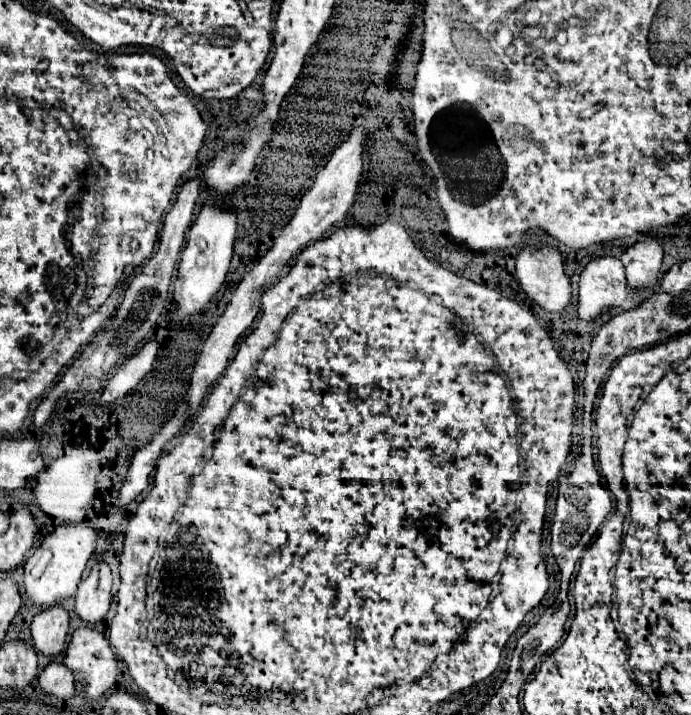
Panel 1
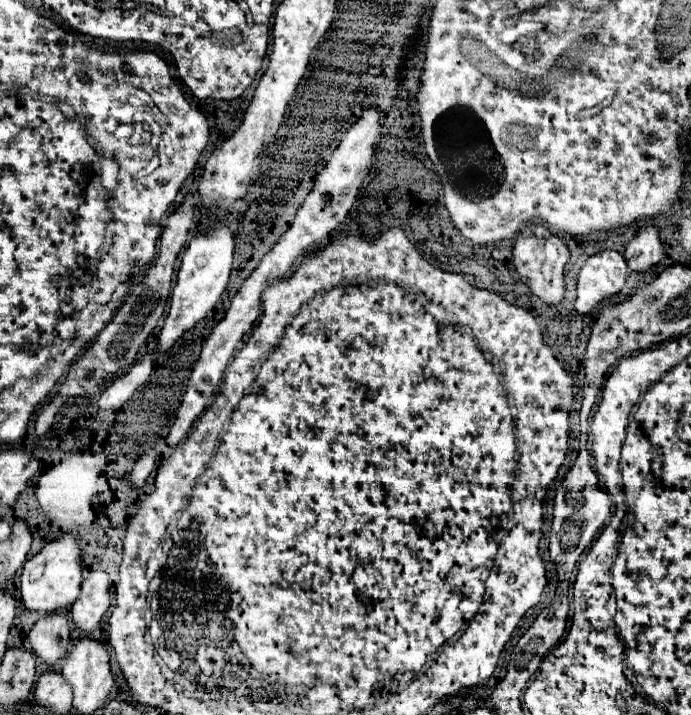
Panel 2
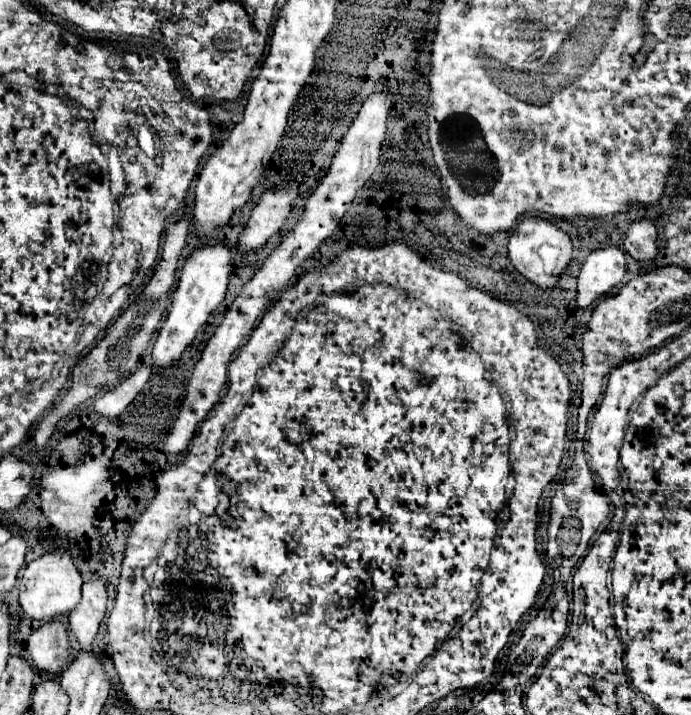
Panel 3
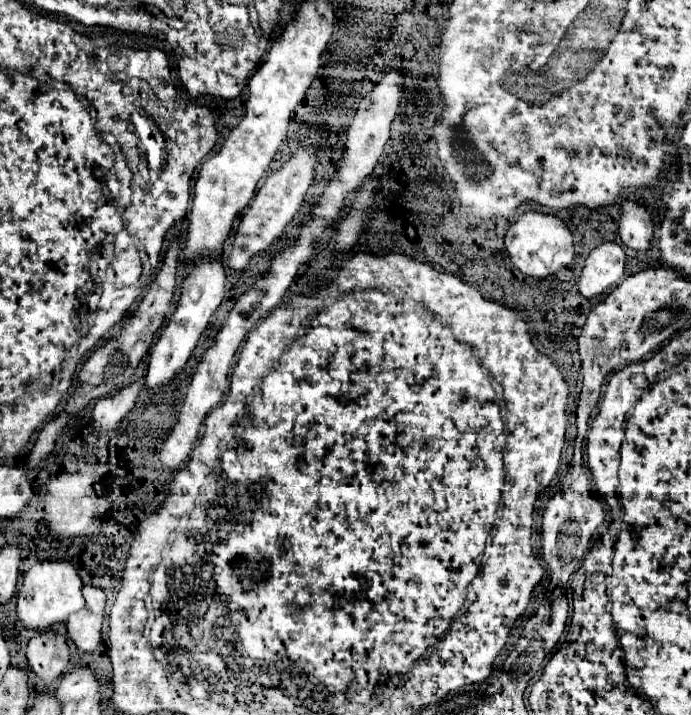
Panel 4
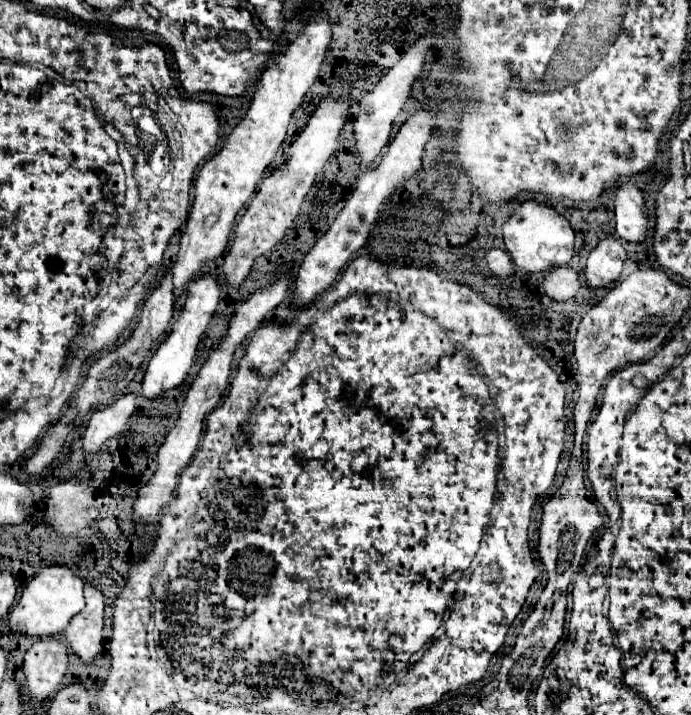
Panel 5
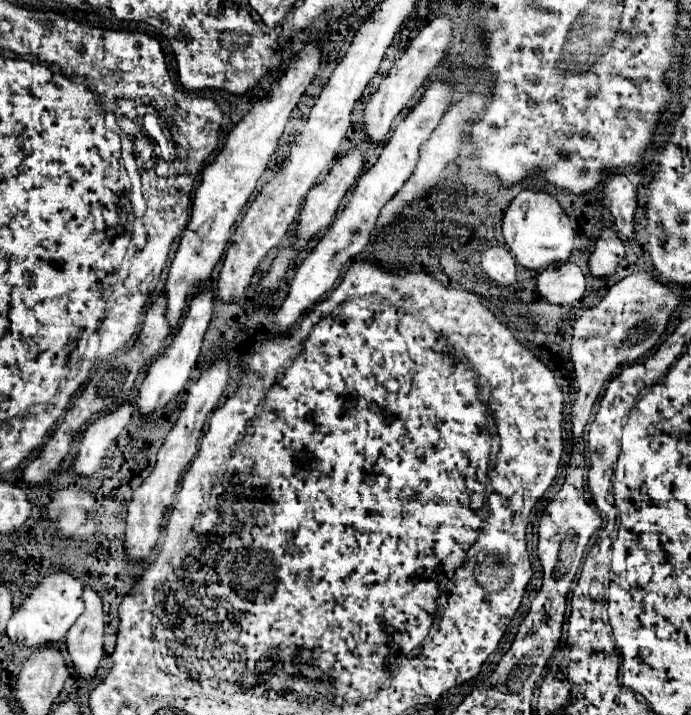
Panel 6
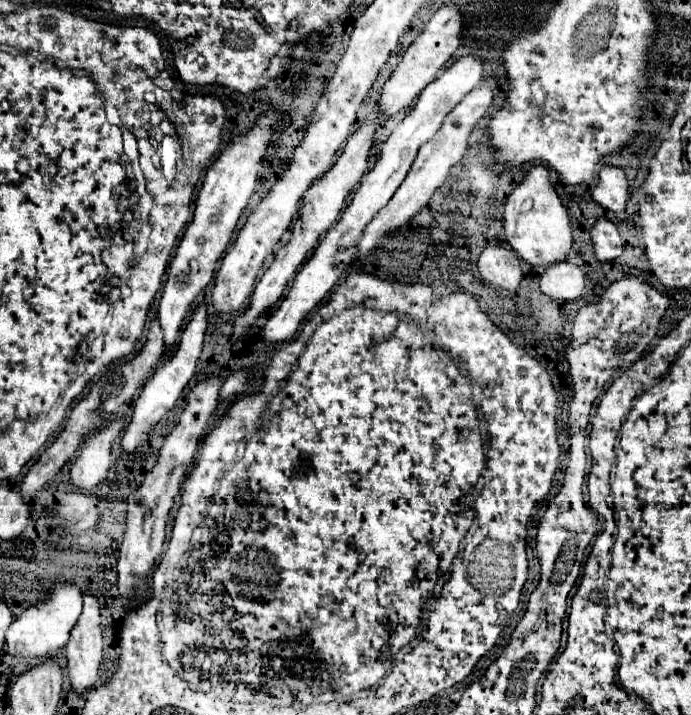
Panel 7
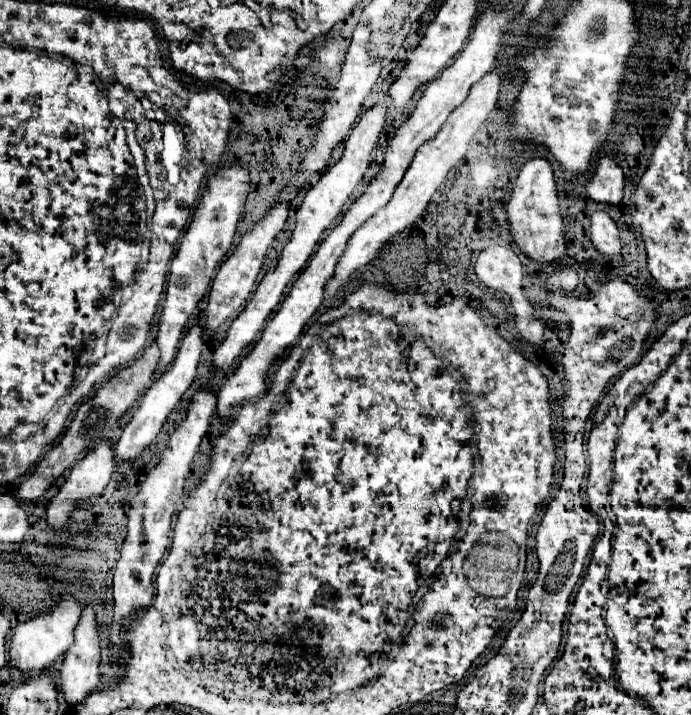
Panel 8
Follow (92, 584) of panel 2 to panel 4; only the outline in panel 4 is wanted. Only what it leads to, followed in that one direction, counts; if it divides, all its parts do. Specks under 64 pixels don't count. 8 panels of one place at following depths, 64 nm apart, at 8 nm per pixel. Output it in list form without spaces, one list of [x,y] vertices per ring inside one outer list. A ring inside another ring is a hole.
[[[84,586],[84,598],[86,606],[68,618],[66,630],[78,650],[94,652],[94,648],[100,644],[106,594],[98,586]]]

